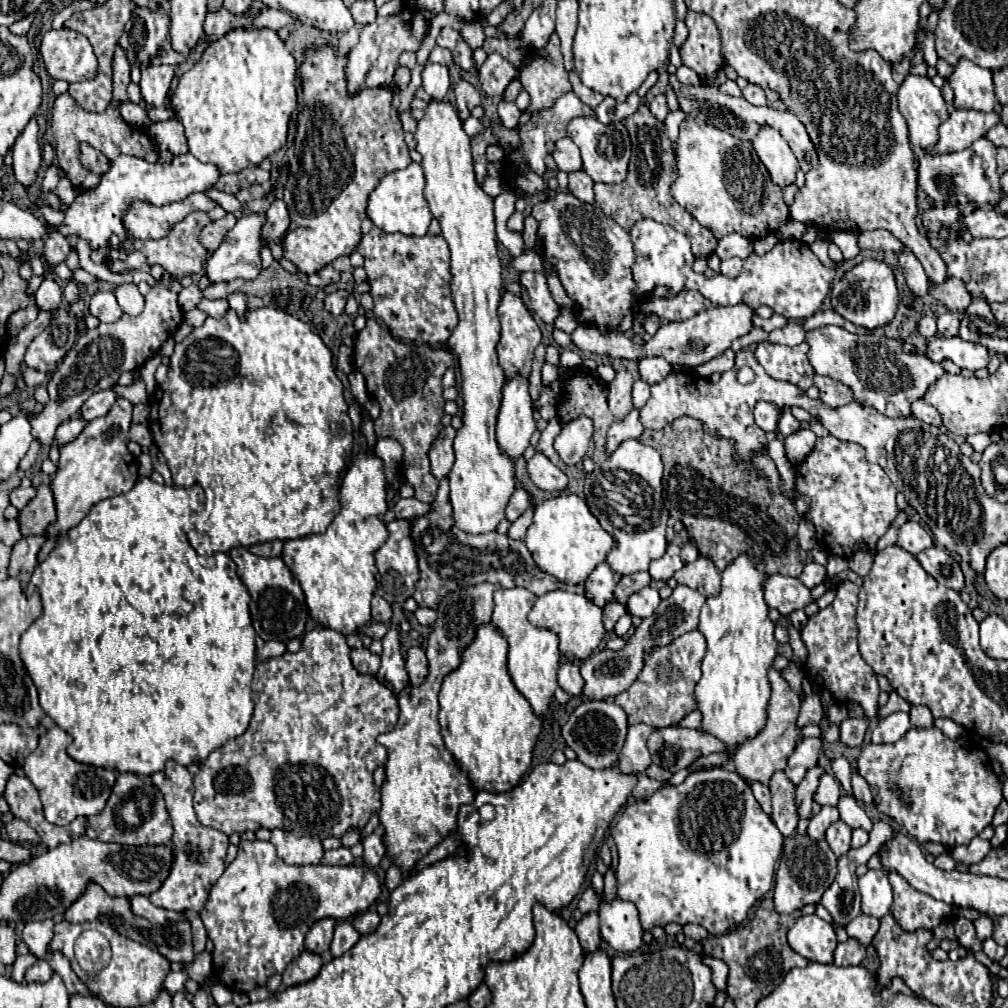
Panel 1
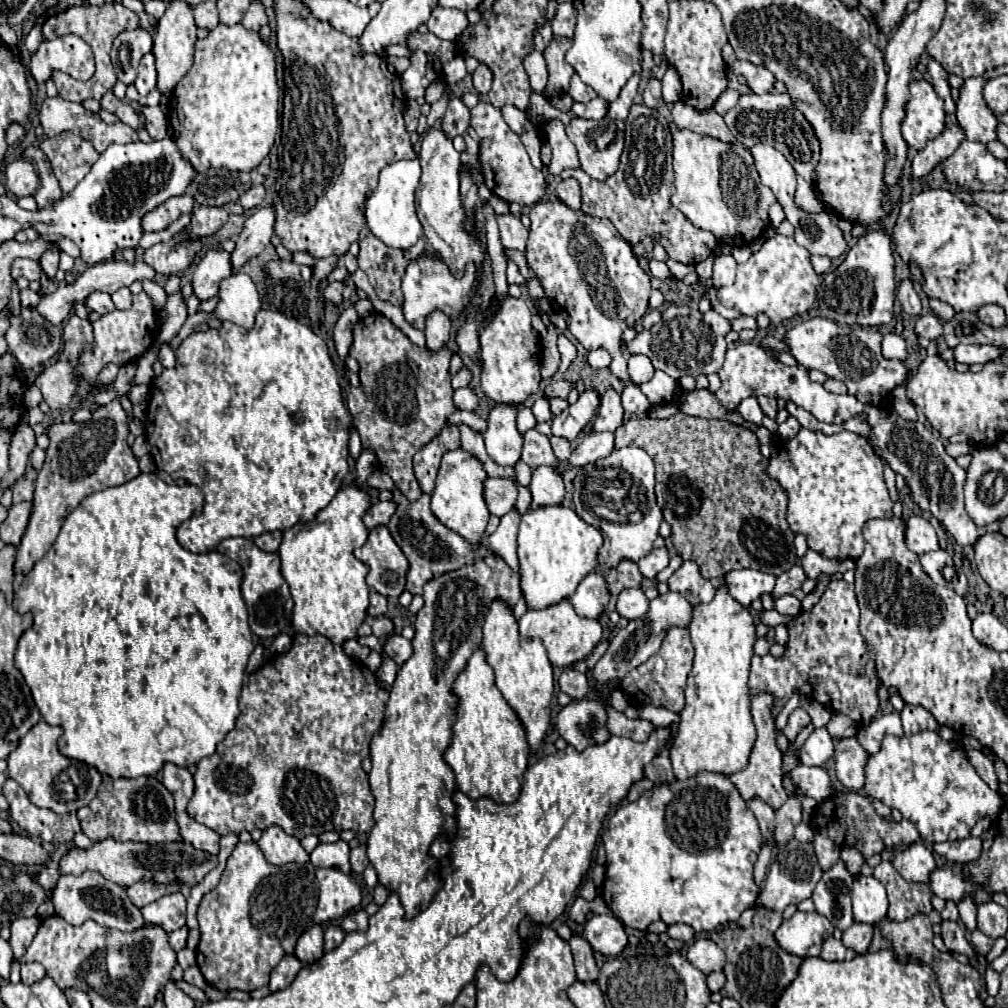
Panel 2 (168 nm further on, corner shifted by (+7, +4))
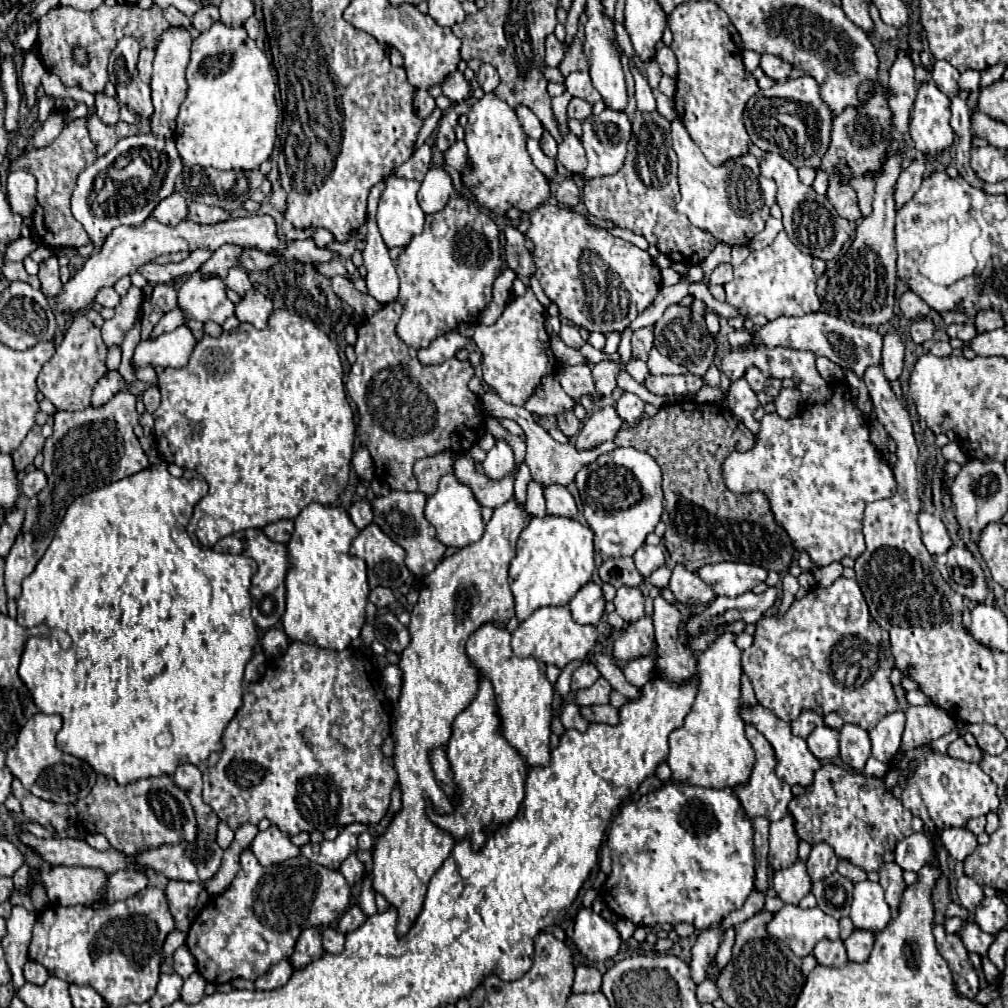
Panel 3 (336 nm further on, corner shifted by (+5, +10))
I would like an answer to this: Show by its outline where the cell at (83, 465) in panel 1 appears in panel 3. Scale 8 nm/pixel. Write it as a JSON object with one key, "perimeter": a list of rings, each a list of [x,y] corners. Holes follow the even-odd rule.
{"perimeter":[[[119,392],[99,408],[89,406],[81,412],[55,412],[53,434],[45,440],[43,448],[43,472],[49,478],[47,490],[29,500],[21,534],[5,558],[5,590],[9,600],[17,600],[21,596],[23,578],[35,570],[35,564],[45,554],[59,522],[65,516],[65,510],[77,496],[89,494],[149,466],[147,456],[133,434],[133,426],[139,424],[135,402],[137,398],[131,392]]]}

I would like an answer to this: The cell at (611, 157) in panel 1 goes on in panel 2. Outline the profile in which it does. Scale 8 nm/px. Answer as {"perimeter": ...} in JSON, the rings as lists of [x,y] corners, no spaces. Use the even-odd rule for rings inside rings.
{"perimeter":[[[573,116],[571,122],[565,126],[565,132],[577,148],[577,154],[581,160],[581,170],[585,170],[591,178],[605,180],[617,170],[619,156],[623,152],[623,120],[603,118],[601,122],[595,122],[595,120],[585,120],[585,118]]]}

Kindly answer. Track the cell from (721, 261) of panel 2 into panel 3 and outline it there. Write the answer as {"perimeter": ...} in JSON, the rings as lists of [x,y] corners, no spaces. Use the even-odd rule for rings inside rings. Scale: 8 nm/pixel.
{"perimeter":[[[719,264],[711,278],[709,278],[709,284],[727,284],[729,280],[733,278],[733,266],[731,264]]]}

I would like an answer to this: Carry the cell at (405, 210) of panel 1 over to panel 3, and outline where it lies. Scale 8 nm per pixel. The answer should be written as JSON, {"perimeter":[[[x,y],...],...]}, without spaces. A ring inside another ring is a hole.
{"perimeter":[[[397,176],[387,180],[375,216],[387,248],[407,246],[411,236],[423,232],[425,212],[417,202],[419,186],[417,180],[403,180]]]}

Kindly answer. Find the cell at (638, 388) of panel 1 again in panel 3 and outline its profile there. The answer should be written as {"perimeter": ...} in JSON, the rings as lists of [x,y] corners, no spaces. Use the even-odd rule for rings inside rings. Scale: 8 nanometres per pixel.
{"perimeter":[[[625,392],[625,394],[619,398],[619,402],[617,402],[617,414],[619,414],[619,418],[621,418],[623,422],[627,422],[629,426],[633,426],[633,424],[637,424],[637,422],[641,420],[643,408],[645,408],[645,402],[643,402],[639,396],[631,394],[631,392]]]}

